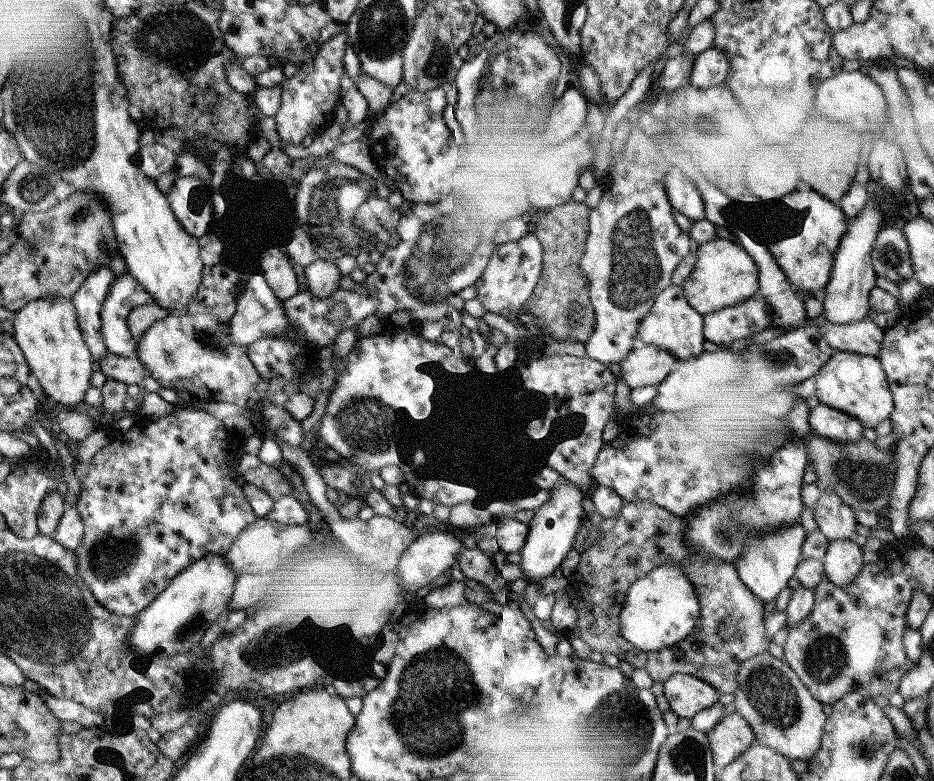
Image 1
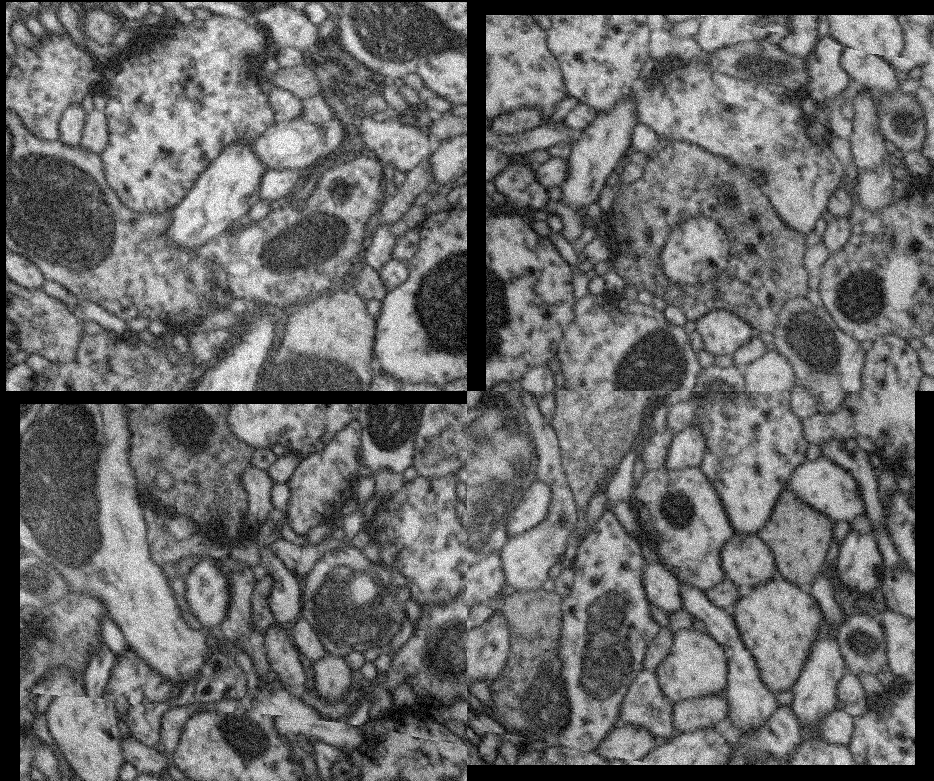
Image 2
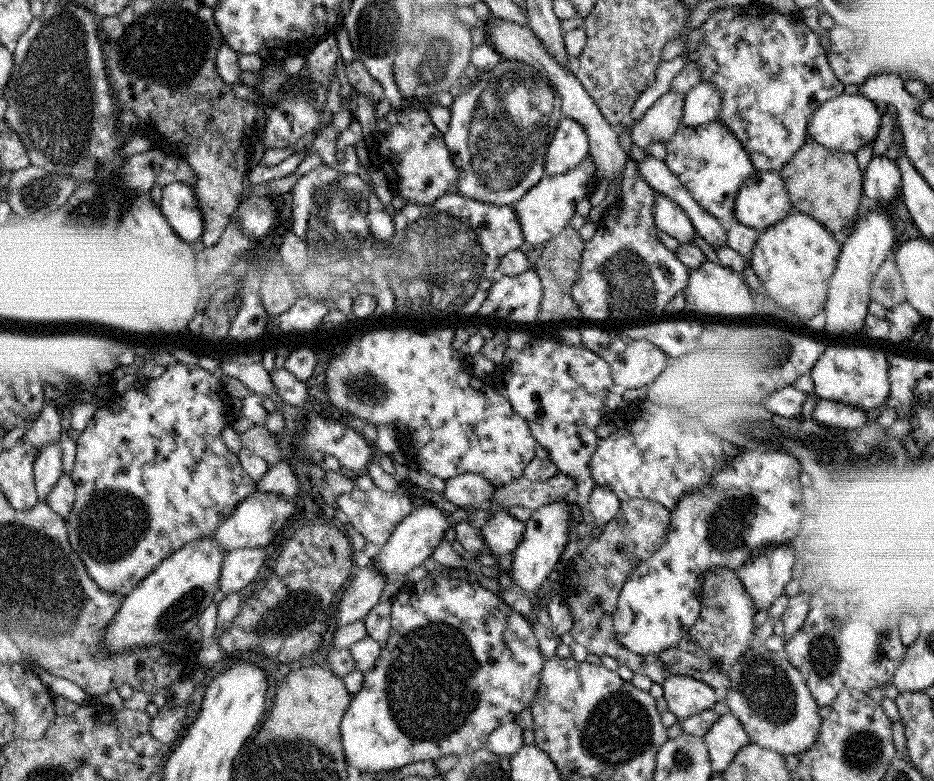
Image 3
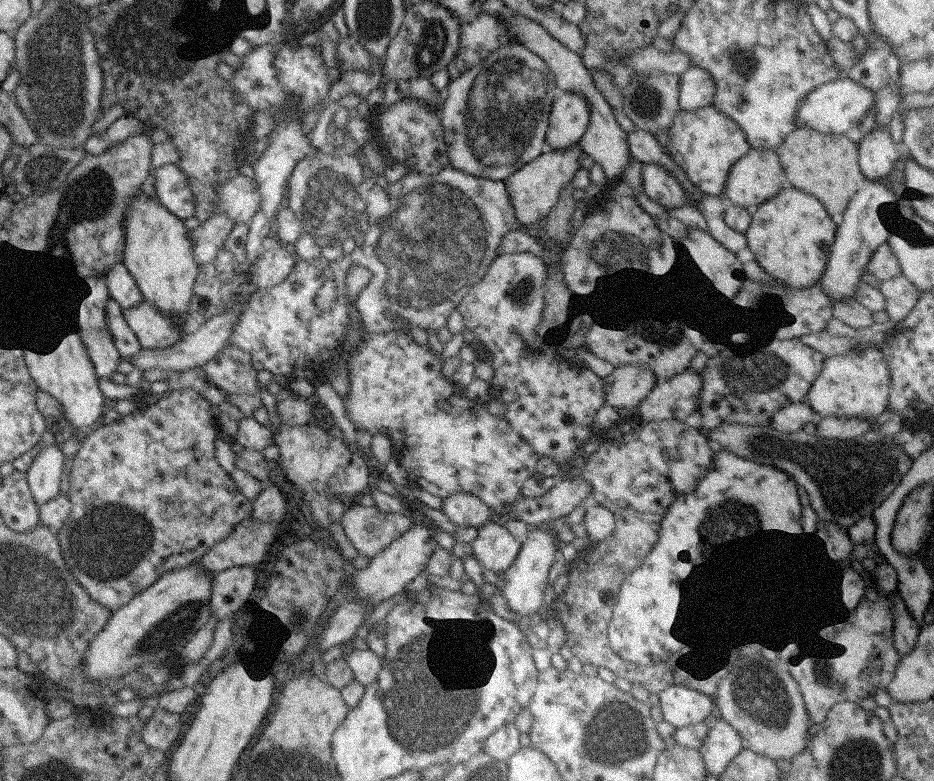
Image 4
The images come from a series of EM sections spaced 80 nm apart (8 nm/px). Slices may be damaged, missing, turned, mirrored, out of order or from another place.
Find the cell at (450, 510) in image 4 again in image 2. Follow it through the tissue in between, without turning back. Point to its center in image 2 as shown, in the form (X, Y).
(520, 121)

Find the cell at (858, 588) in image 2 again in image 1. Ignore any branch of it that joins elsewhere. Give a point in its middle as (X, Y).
(887, 166)

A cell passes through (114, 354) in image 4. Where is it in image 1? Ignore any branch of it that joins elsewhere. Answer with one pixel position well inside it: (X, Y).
(89, 301)

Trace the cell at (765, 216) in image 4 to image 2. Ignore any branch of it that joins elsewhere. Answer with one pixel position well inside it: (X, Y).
(778, 623)

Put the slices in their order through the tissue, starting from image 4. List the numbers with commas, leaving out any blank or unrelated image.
4, 3, 1, 2

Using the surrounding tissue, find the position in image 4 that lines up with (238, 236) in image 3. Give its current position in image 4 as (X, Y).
(238, 216)

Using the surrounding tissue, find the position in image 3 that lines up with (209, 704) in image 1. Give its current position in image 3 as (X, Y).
(208, 683)

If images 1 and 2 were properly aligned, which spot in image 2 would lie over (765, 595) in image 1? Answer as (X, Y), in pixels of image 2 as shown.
(798, 233)

